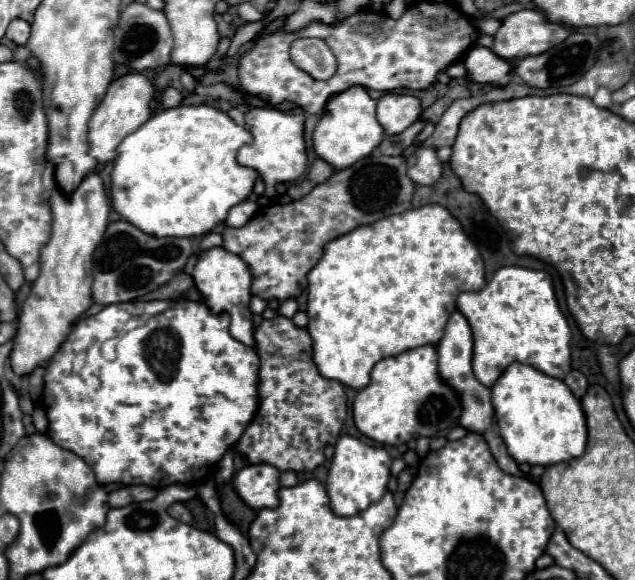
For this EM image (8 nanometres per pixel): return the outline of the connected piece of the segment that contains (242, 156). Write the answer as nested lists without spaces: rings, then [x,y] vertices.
[[[250,108],[244,116],[246,124],[250,126],[254,142],[242,146],[238,150],[238,164],[252,168],[264,180],[264,196],[270,200],[278,200],[280,195],[276,191],[276,184],[294,182],[306,170],[306,148],[304,148],[304,116],[302,114],[284,114],[280,110],[266,110],[266,108]]]

